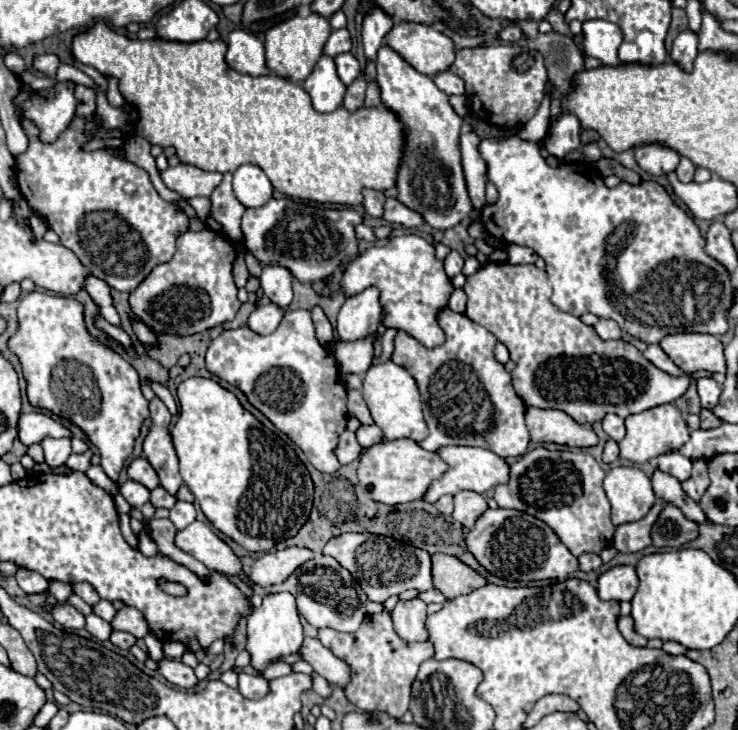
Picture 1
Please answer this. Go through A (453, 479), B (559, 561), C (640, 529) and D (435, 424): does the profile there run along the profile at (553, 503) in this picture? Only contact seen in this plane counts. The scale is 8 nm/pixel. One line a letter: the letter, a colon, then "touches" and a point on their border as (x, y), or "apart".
A: touches (508, 479)
B: touches (545, 523)
C: touches (613, 535)
D: touches (523, 454)

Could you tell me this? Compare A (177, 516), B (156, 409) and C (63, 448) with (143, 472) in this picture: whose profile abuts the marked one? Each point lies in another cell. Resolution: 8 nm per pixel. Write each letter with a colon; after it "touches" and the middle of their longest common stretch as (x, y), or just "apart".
A: apart
B: touches (152, 467)
C: apart

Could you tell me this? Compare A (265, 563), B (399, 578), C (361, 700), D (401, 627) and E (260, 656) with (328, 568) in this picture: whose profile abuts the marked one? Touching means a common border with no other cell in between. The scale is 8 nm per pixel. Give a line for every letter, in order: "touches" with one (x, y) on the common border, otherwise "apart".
A: touches (287, 576)
B: touches (349, 573)
C: touches (343, 631)
D: apart
E: touches (292, 596)

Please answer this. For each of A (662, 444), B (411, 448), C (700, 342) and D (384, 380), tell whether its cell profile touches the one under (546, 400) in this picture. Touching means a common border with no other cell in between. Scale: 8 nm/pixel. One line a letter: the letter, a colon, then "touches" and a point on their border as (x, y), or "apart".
A: touches (649, 408)
B: apart
C: touches (699, 370)
D: apart

